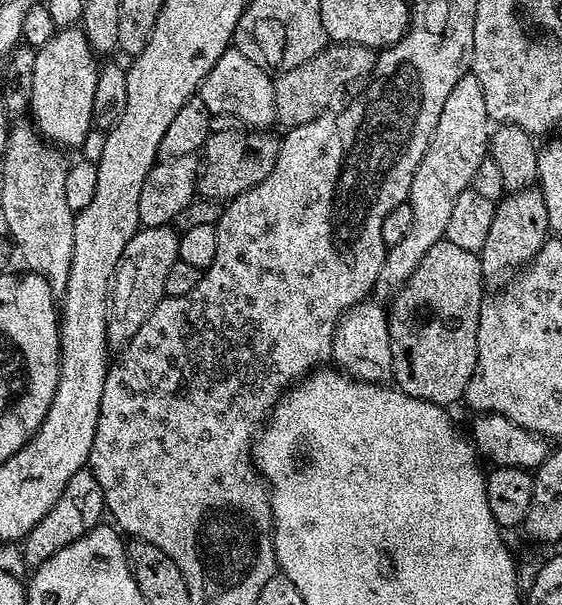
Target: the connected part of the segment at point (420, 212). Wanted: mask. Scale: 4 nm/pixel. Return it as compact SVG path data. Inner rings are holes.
M469 71L450 90L442 107L442 115L438 115L438 127L434 127L434 135L426 147L426 155L422 155L422 163L418 163L418 171L414 171L406 202L412 209L410 231L402 243L391 246L385 252L382 271L376 280L381 290L384 288L389 295L395 294L407 283L410 275L414 275L426 251L430 251L434 243L445 240L444 232L450 223L450 215L454 215L458 195L472 188L474 171L478 171L478 163L485 161L489 153L490 122L486 95L482 95L482 83L478 83Z

